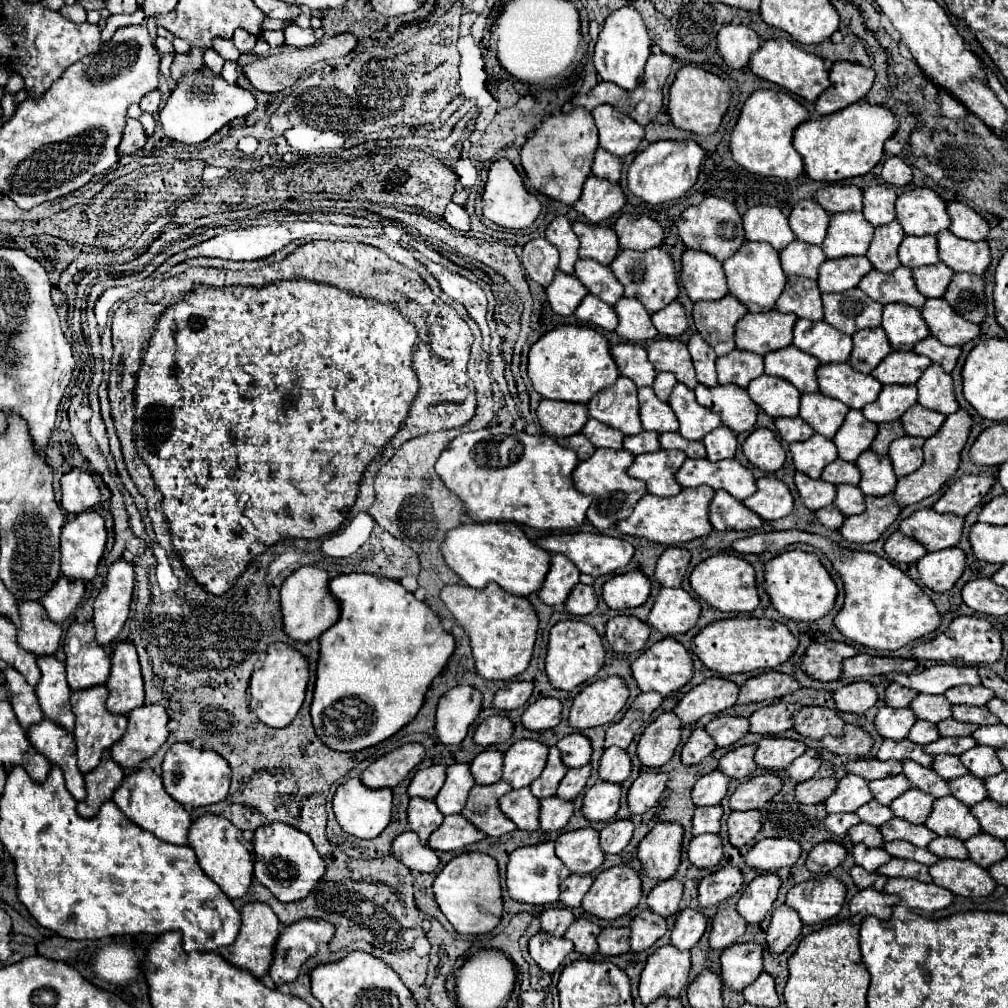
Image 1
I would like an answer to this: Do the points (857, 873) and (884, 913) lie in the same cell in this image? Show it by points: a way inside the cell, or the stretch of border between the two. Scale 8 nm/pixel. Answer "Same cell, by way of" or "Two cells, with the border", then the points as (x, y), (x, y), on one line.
Two cells, with the border (860, 890), (872, 887), (876, 890), (884, 891)

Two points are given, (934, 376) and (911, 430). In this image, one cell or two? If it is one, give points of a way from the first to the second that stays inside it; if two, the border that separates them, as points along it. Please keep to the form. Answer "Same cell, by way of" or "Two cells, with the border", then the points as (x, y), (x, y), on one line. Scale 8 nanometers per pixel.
Two cells, with the border (917, 403), (920, 403), (922, 406), (928, 407), (930, 410), (936, 410), (936, 412), (941, 412), (942, 414), (945, 414), (947, 417)

